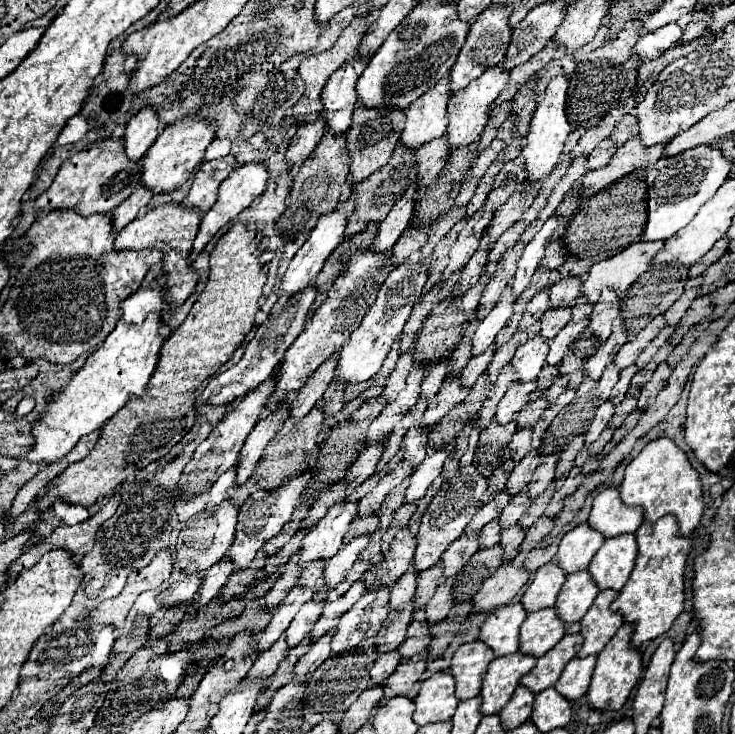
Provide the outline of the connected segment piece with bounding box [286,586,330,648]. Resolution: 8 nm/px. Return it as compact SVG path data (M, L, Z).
M322 586L322 588L312 596L312 600L306 602L306 604L300 608L300 612L298 612L296 618L294 618L294 622L292 622L290 628L286 630L288 644L290 644L292 648L298 646L304 636L308 636L308 632L310 632L312 626L314 626L314 622L320 618L322 608L324 608L324 604L328 602L328 598L330 598L328 586Z

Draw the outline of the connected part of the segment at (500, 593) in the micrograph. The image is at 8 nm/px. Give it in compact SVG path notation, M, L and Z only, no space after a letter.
M512 562L504 564L496 570L484 584L482 590L474 598L474 612L490 612L498 606L508 604L518 590L530 580L530 570L524 566L514 568Z

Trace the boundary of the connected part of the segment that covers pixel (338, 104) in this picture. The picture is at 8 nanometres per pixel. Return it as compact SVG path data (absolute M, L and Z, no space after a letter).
M354 54L332 74L332 78L328 78L322 90L322 104L326 108L322 116L326 118L328 128L336 134L344 134L352 122L352 112L358 102L356 82L368 62L370 56Z

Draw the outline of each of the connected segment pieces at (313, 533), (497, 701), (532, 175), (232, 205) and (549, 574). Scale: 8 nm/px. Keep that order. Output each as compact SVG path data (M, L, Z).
M348 500L336 502L336 506L332 506L326 512L326 516L302 540L300 566L318 558L332 558L340 550L342 540L356 514L358 514L358 502Z
M514 652L502 658L494 658L488 666L488 672L482 680L482 706L480 712L484 716L498 714L504 704L514 694L520 678L528 674L536 664L536 658L526 656L522 652Z
M560 74L548 84L548 88L544 90L544 94L538 100L538 108L530 122L530 132L526 136L526 146L522 148L522 156L524 156L526 172L528 172L526 180L530 184L544 180L552 172L552 168L558 164L558 156L564 150L568 134L572 132L570 120L566 116L566 94L568 94L568 78L564 74Z
M248 162L248 164L242 164L238 166L220 186L220 192L218 192L218 200L216 204L204 214L202 218L202 224L200 224L200 230L198 230L198 236L194 240L194 254L200 254L204 250L204 246L210 242L210 238L222 228L226 226L228 222L232 222L244 208L248 208L252 204L252 200L256 196L260 196L268 184L268 178L270 178L270 170L266 168L264 162Z
M550 562L546 566L542 566L530 580L530 584L520 600L524 610L530 614L530 612L536 612L542 608L552 608L564 580L566 580L566 574L558 564Z

